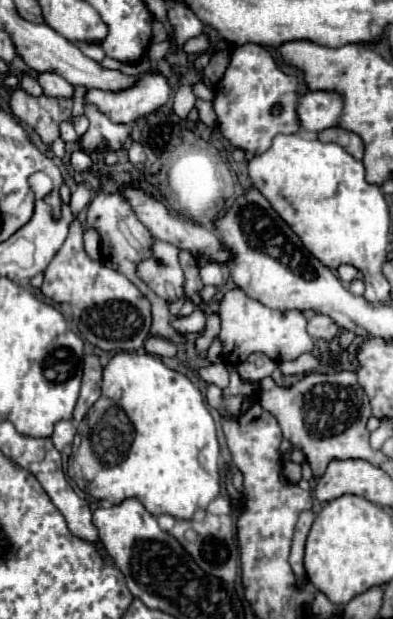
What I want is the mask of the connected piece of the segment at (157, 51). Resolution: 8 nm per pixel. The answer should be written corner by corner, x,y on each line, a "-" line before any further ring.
166,40
164,44
150,44
148,52
144,56
148,56
154,62
154,60
162,60
168,54
168,50
170,50
170,42

